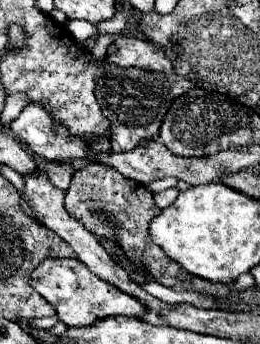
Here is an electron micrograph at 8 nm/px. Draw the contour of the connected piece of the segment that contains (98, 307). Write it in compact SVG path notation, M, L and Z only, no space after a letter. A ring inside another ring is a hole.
M45 259L31 273L31 287L47 303L51 303L55 307L59 321L69 327L85 327L85 325L91 325L93 321L99 321L99 319L111 317L111 315L141 317L145 313L145 307L141 305L141 301L129 297L127 293L121 293L107 281L95 277L77 259Z

